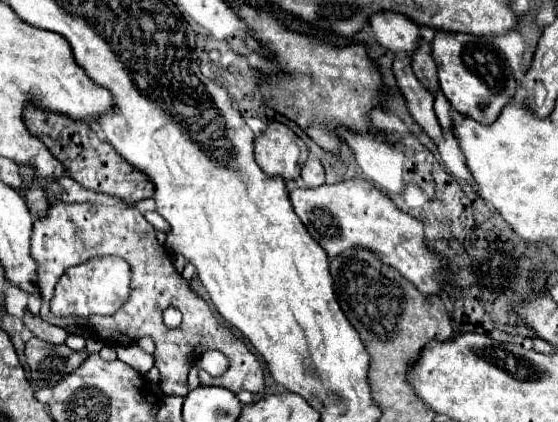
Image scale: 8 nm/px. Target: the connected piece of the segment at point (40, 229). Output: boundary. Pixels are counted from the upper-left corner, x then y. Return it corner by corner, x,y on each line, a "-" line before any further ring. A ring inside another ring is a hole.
56,201
48,207
48,215
34,221
34,235
32,235
32,257
38,263
38,281
42,289
42,319
58,325
68,327
72,323
88,329
96,339
106,343
108,347
118,345
130,345
144,335
152,335
156,343
156,367
160,371
160,381
164,385
164,395
182,395
186,397
186,379
190,365
208,349
216,349
224,353
230,359
230,367
220,377
212,377
206,371
200,369
200,383
202,385
216,385
226,387
234,393
238,391
250,391
260,393
264,389
264,371
260,361
254,353
246,347
246,343
234,333
220,325
216,321
216,315
210,313
208,303
198,297
190,285
176,273
172,259
168,257
168,251
160,247
154,227
144,219
144,215
134,209
118,209
108,205
96,205
96,203
64,203
-
100,255
114,255
122,257
130,269
130,295
124,307
116,311
116,315
94,315
94,317
56,317
50,311
50,299
54,295
54,285
64,275
66,269
74,265
82,265
92,257
-
168,307
176,307
182,313
182,323
176,329
168,329
162,321
162,313

